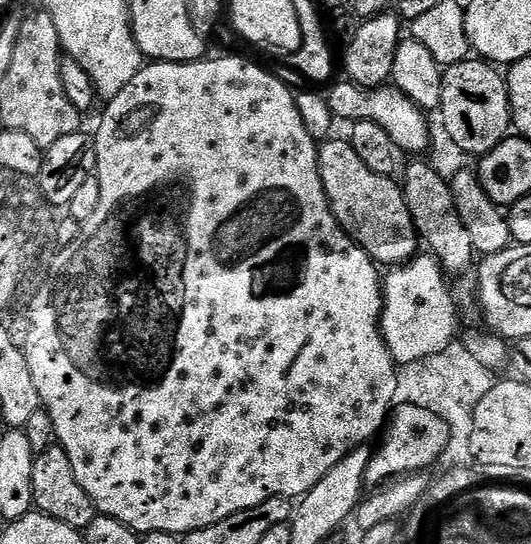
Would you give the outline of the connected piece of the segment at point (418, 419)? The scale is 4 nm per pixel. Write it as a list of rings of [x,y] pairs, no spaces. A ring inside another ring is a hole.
[[[398,406],[392,412],[380,439],[381,444],[378,445],[377,451],[375,447],[369,456],[365,474],[366,484],[373,489],[380,488],[398,477],[428,472],[428,467],[439,462],[441,454],[448,452],[451,447],[447,424],[433,413],[427,413],[427,409],[415,406]]]

